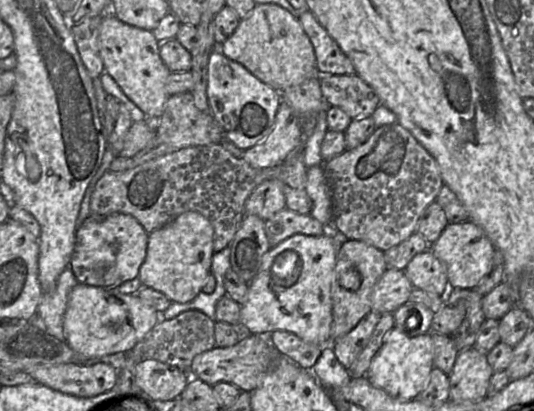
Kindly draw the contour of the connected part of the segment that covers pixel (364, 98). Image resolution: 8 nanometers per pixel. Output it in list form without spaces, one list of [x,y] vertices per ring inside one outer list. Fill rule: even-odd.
[[[320,74],[320,88],[330,106],[342,109],[351,119],[371,116],[380,99],[375,91],[354,74]]]

